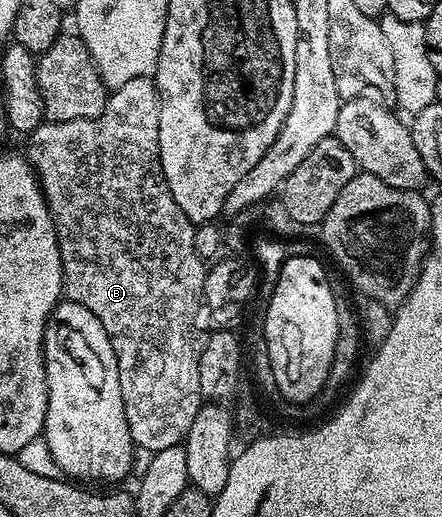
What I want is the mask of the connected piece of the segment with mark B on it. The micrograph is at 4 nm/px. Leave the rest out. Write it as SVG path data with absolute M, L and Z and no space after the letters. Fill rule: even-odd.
M136 77L133 81L125 81L125 85L114 88L107 96L105 109L92 119L78 119L64 123L43 122L26 140L25 158L30 163L35 175L39 178L39 188L47 202L51 220L57 233L61 265L63 266L63 289L66 298L77 305L85 305L101 325L105 325L105 333L109 333L109 341L113 345L113 353L117 357L117 369L121 381L121 397L125 409L125 421L129 425L131 442L136 448L154 453L161 449L178 447L184 442L193 419L199 408L205 403L201 393L201 377L199 376L199 353L197 343L191 340L191 322L195 319L195 310L200 310L203 297L203 286L207 276L205 260L197 255L193 237L196 224L191 222L185 213L181 213L181 205L173 201L173 193L167 184L167 178L159 156L159 126L161 125L161 109L159 108L159 90L155 88L154 78Z

